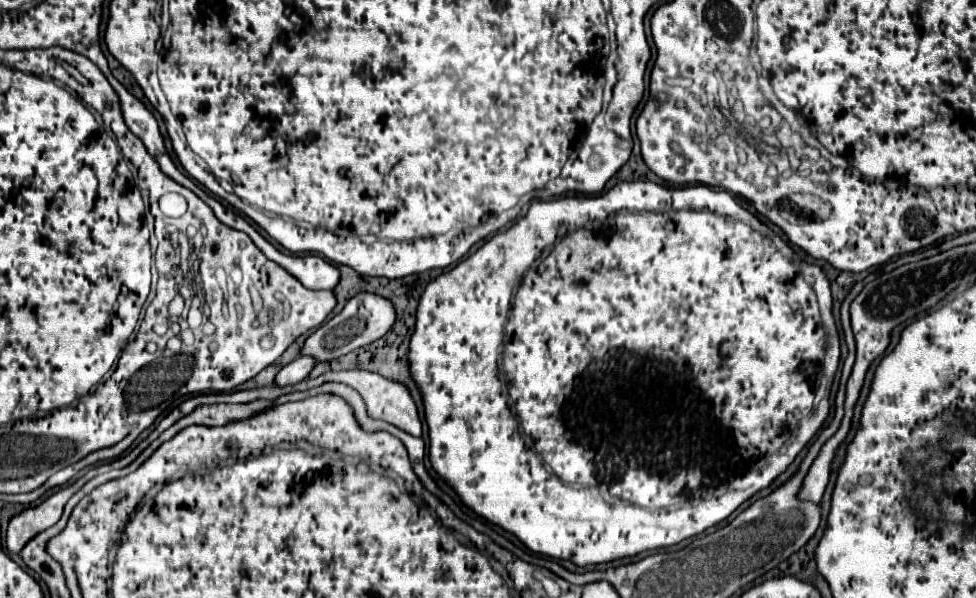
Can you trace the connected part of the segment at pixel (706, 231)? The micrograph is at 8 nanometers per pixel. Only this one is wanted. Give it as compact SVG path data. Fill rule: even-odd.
M640 180L620 182L606 194L594 198L574 196L548 202L532 202L528 214L522 220L490 238L480 250L462 260L450 272L434 278L426 286L418 304L408 362L410 376L422 394L430 436L430 464L436 474L452 486L452 490L468 508L472 508L488 522L514 534L532 552L556 560L570 560L576 566L608 564L612 560L638 556L640 552L676 546L678 542L698 536L726 520L746 500L756 496L760 490L766 490L808 446L810 438L818 432L828 416L828 396L834 376L826 376L826 398L820 402L820 406L814 406L814 384L826 360L828 348L838 348L836 364L840 362L840 336L832 316L830 280L824 270L816 264L802 266L802 272L808 272L808 282L804 282L792 258L776 246L774 240L778 238L770 232L762 234L760 230L754 230L754 226L762 226L762 222L738 206L726 190L716 190L704 184L690 188L666 188ZM508 310L510 320L504 326ZM500 342L504 344L502 372L506 378L506 388L498 380ZM522 434L534 440L534 448L524 444ZM546 464L550 466L552 474L546 472Z

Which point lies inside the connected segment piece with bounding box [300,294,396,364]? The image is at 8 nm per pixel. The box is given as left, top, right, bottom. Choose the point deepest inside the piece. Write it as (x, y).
(367, 317)

